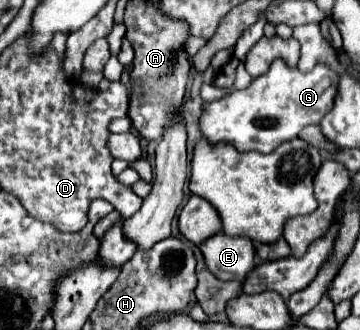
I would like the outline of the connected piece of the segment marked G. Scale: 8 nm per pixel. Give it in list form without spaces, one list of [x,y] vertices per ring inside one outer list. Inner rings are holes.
[[[275,59],[269,71],[249,83],[241,91],[231,91],[223,99],[209,103],[199,119],[203,137],[213,143],[227,141],[239,151],[271,153],[283,141],[291,141],[307,125],[319,125],[323,115],[331,111],[339,75],[323,63],[313,71],[301,73],[297,67],[287,67],[283,59]]]

